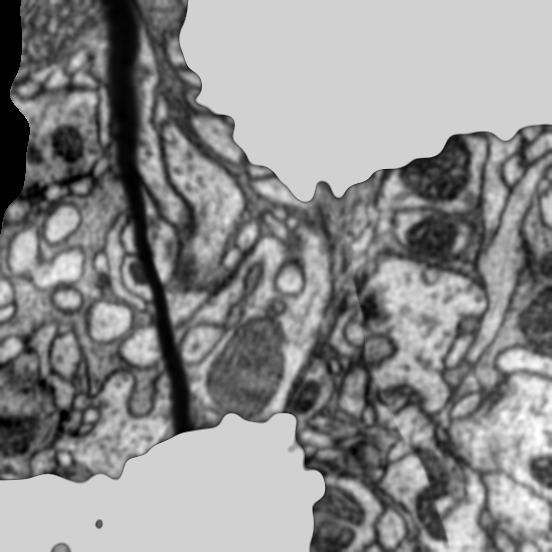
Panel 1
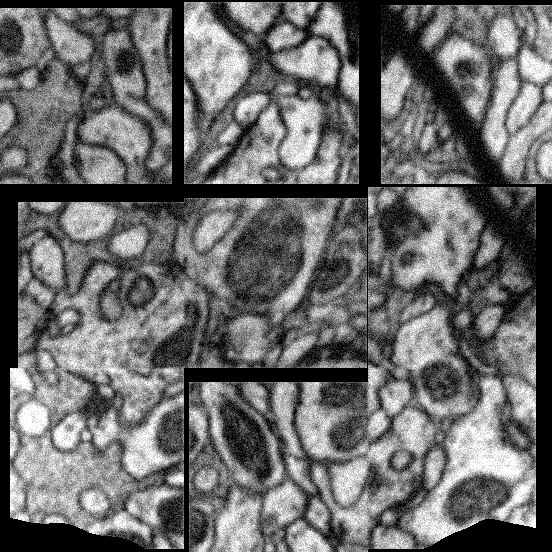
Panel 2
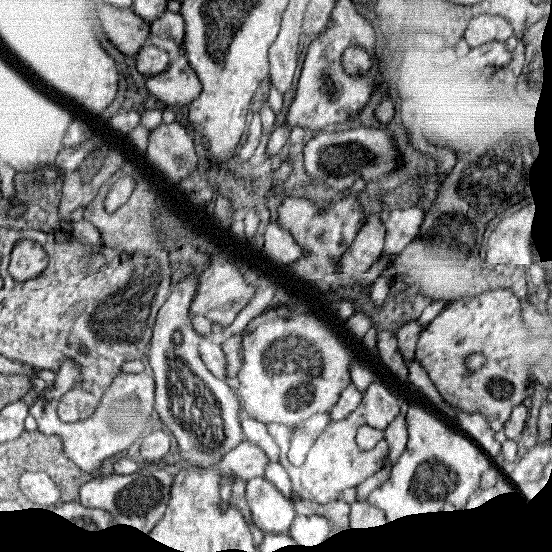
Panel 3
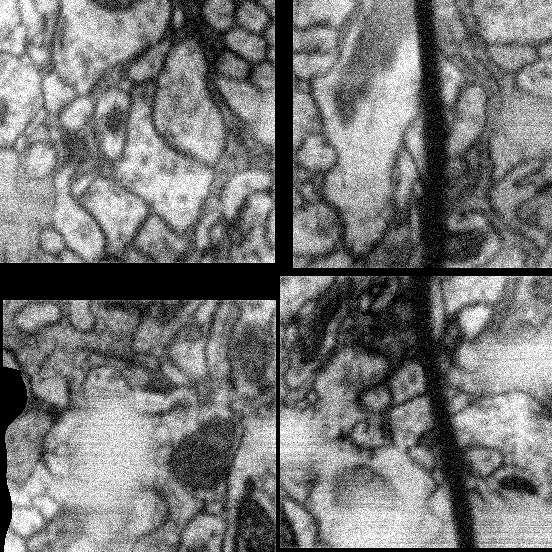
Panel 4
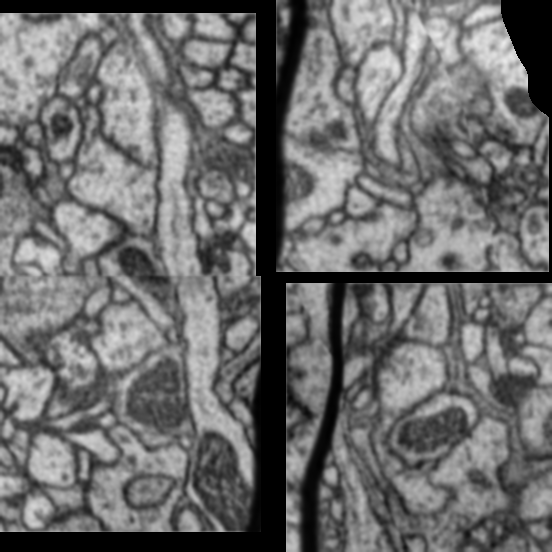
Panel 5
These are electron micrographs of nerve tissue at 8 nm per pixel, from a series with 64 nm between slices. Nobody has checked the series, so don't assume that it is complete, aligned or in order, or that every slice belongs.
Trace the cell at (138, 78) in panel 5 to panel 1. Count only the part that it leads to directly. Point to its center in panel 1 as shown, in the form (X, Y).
(210, 187)

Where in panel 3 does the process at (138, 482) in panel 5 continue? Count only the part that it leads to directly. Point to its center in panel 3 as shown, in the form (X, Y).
(110, 307)

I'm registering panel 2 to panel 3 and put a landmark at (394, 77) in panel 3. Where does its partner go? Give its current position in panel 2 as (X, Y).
(505, 107)

